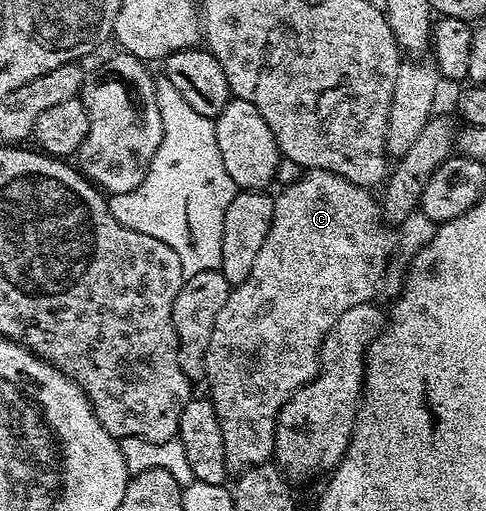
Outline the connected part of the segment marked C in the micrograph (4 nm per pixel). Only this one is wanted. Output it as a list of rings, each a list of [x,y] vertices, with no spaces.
[[[306,170],[296,180],[296,184],[281,187],[274,198],[274,215],[272,224],[268,228],[268,237],[264,239],[264,245],[252,264],[252,273],[244,284],[231,289],[228,300],[224,300],[224,308],[216,312],[216,324],[212,324],[212,340],[208,340],[208,352],[206,353],[206,377],[205,385],[210,385],[208,397],[216,408],[216,416],[220,420],[220,432],[224,436],[224,456],[226,468],[230,472],[241,472],[249,466],[261,466],[269,463],[274,457],[274,437],[276,436],[276,424],[278,423],[278,411],[283,404],[290,399],[291,394],[300,386],[307,386],[320,369],[320,351],[322,341],[328,336],[328,332],[356,304],[364,304],[371,301],[379,293],[382,278],[388,270],[391,259],[395,255],[395,231],[387,223],[382,221],[382,211],[376,198],[365,186],[357,186],[349,182],[344,176],[327,170]]]

